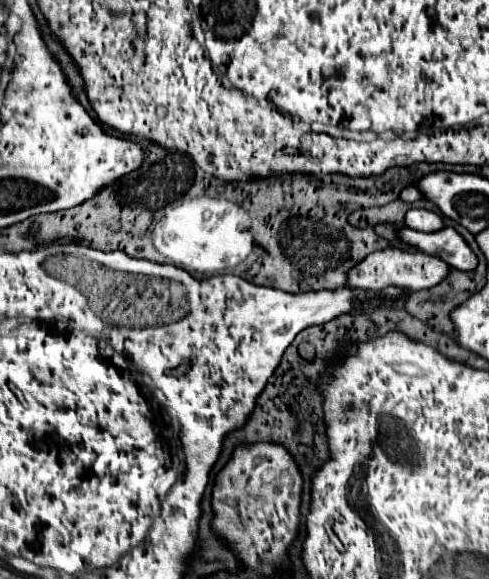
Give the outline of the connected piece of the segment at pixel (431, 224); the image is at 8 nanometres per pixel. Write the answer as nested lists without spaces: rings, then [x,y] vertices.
[[[411,208],[405,214],[405,224],[407,224],[407,228],[413,228],[413,230],[433,232],[433,230],[443,228],[443,218],[431,210],[425,210],[425,208]]]

